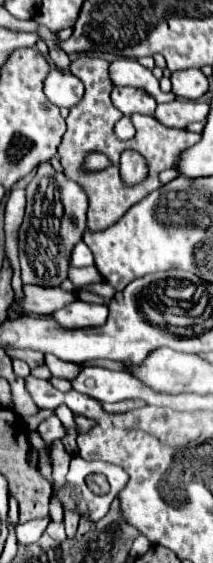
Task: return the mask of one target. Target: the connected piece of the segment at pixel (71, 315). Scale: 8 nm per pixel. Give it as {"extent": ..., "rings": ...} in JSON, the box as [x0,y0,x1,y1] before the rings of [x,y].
{"extent":[52,290,108,329],"rings":[[[76,290],[72,292],[76,295],[76,303],[70,303],[70,305],[58,309],[56,313],[52,313],[52,317],[62,327],[82,329],[82,327],[98,327],[98,325],[106,323],[106,319],[108,319],[108,307],[106,307],[106,303],[102,303],[102,305],[84,303],[84,301],[78,299]]]}

